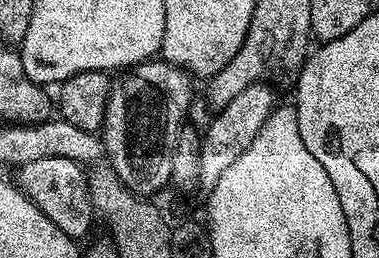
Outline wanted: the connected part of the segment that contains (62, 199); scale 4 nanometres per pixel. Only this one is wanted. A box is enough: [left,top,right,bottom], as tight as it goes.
[16,158,96,242]

